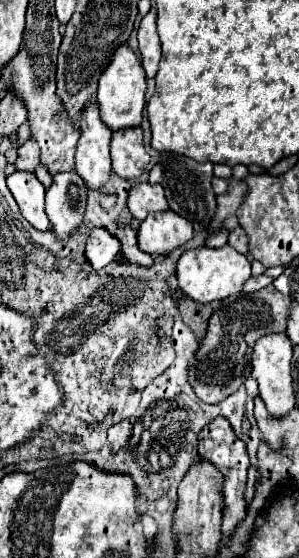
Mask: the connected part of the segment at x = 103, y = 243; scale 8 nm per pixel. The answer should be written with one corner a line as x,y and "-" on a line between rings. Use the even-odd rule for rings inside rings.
95,228
87,238
85,256
95,270
101,270
115,260
119,250
121,250
121,242
113,234
109,234
105,228

